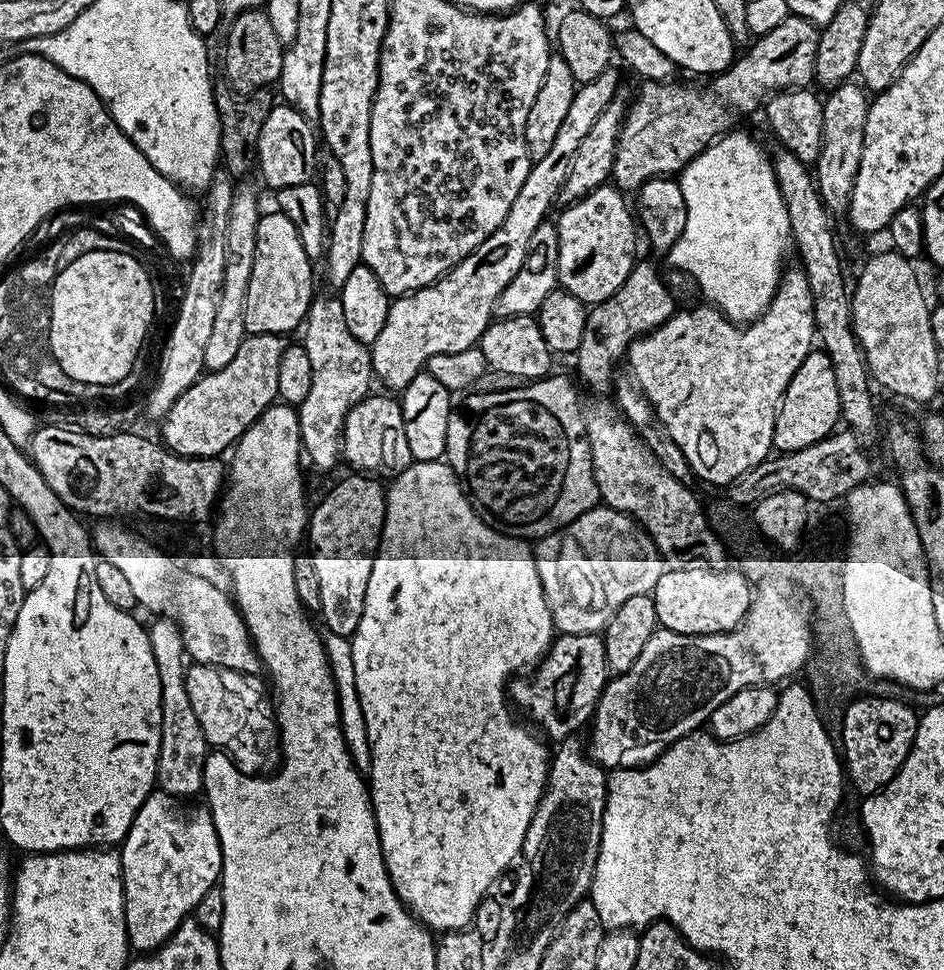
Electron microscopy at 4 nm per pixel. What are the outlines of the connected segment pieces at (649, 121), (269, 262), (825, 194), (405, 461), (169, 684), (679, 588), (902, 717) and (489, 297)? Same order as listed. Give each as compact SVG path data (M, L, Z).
M789 14L774 30L751 41L752 49L744 57L733 59L732 65L715 77L716 92L699 92L688 84L644 80L640 93L633 104L627 105L624 122L620 125L620 137L616 147L616 161L612 167L611 179L615 187L625 193L635 193L647 180L656 176L675 177L698 153L710 144L716 143L733 127L732 108L740 112L752 112L765 103L767 97L794 88L808 88L813 83L816 71L814 62L818 54L820 28L811 24L806 18Z
M279 210L265 211L257 224L257 241L254 245L254 264L250 271L248 293L245 296L245 333L289 334L303 325L308 306L314 299L312 292L313 261L302 250L302 238L294 230L294 222Z
M845 82L831 89L823 97L822 103L822 146L814 165L814 179L828 211L844 214L848 211L848 200L852 197L852 187L862 162L870 96L859 83Z
M369 394L353 406L344 423L342 460L357 473L375 474L380 478L394 478L411 466L414 461L410 445L406 443L406 426L402 422L399 399Z
M164 622L150 628L152 654L157 672L160 675L160 753L158 766L154 769L154 780L159 791L192 798L204 787L204 763L210 751L208 739L202 734L202 726L190 706L190 698L186 695L184 674L186 671L186 653L184 640L175 623Z
M676 566L664 571L662 578L658 578L654 590L650 593L659 627L669 628L678 634L701 636L729 632L744 621L744 615L747 614L750 602L754 599L754 592L748 589L747 578L740 572L719 572L716 568L719 567Z
M864 696L855 700L844 709L842 767L851 787L853 784L860 794L871 794L885 788L908 757L916 737L918 712L888 696Z
M612 66L598 74L594 82L579 85L566 119L550 146L550 154L533 163L502 226L498 226L498 230L482 242L482 246L462 258L462 262L455 264L439 280L416 292L395 297L389 303L386 323L370 345L372 370L379 383L381 380L388 388L402 390L421 372L428 360L434 358L434 354L454 354L479 345L480 336L494 319L502 290L510 286L514 274L518 274L518 270L522 270L522 262L526 262L530 237L540 224L549 219L548 211L552 203L557 203L568 172L572 169L578 145L586 134L590 134L590 126L598 122L598 114L602 114L602 110L617 99L619 88L620 76Z

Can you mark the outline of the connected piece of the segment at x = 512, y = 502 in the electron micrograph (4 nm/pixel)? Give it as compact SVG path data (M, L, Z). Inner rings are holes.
M549 374L541 379L521 383L514 390L502 390L501 392L477 392L465 395L464 400L453 407L450 414L450 426L446 426L446 463L456 473L461 485L466 489L472 509L479 514L492 528L497 528L503 536L515 536L525 542L539 541L541 536L549 536L551 532L557 532L559 528L565 528L574 518L589 512L591 508L601 503L599 488L596 485L595 470L592 468L591 447L585 436L585 409L580 409L580 396L576 388L564 376Z

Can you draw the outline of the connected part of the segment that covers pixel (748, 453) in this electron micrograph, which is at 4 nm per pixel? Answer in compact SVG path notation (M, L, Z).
M800 266L783 273L776 295L757 320L741 326L715 306L678 310L660 328L639 337L628 348L626 364L632 367L631 379L652 404L656 417L674 442L686 454L693 472L708 484L727 486L746 474L773 451L774 426L790 378L813 351L817 339L814 306L807 274Z

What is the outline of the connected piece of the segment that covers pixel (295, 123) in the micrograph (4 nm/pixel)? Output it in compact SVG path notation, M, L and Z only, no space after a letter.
M283 102L273 106L270 118L266 118L266 126L262 126L262 134L258 134L256 147L258 173L269 184L269 189L298 186L313 179L318 168L316 140L318 144L318 132L313 121L302 118L298 110Z

